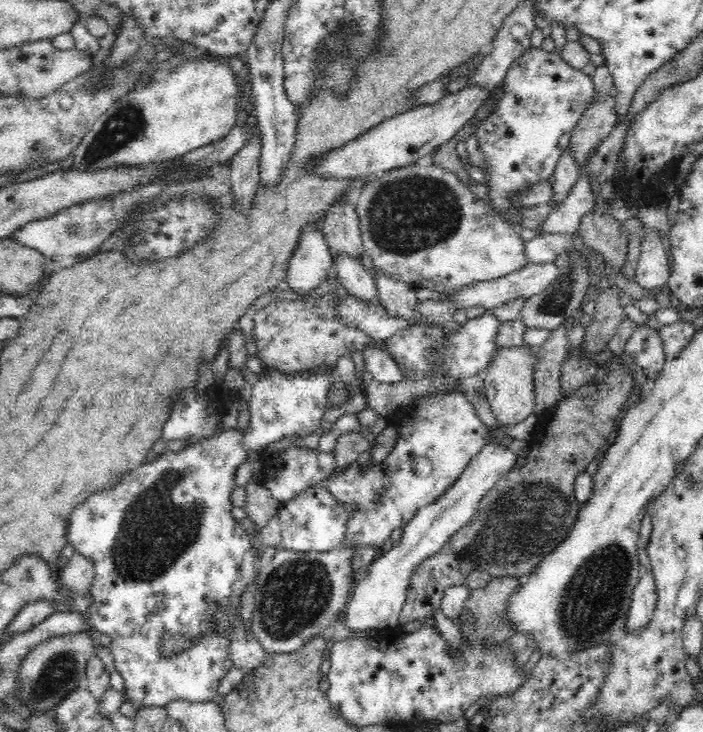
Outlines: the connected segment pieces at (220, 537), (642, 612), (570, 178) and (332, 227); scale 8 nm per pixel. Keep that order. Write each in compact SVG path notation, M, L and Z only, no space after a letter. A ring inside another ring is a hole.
M266 369L252 386L249 400L251 422L244 434L226 427L183 450L168 449L155 460L144 462L126 473L111 489L88 497L72 511L67 542L77 554L92 561L95 570L88 592L92 601L86 611L86 621L95 630L111 636L110 651L115 670L122 675L124 692L136 708L164 707L176 700L205 703L217 695L220 680L232 670L230 639L224 625L216 627L206 620L212 616L226 616L226 604L230 602L241 604L242 594L248 586L256 583L264 567L263 552L259 554L254 549L250 535L232 515L236 468L248 464L248 456L256 454L260 457L272 442L323 432L326 425L322 417L328 408L326 398L333 383L333 374L326 369L317 369L314 374L286 374ZM165 632L184 635L190 641L194 636L203 636L184 652L163 656L161 644Z
M643 571L632 594L625 630L632 632L646 626L654 614L656 602L656 579L652 571Z
M568 144L568 147L561 154L560 160L556 164L554 174L549 178L553 188L553 201L555 204L560 205L568 198L568 192L578 182L579 176L580 168L572 156Z
M342 196L326 210L322 229L333 256L345 254L358 258L365 252L360 219L346 196Z

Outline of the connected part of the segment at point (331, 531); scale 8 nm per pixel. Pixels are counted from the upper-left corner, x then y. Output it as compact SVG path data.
M321 484L308 487L279 509L280 529L282 529L282 548L294 552L330 552L338 548L347 531L351 517L350 507L334 498L330 489Z

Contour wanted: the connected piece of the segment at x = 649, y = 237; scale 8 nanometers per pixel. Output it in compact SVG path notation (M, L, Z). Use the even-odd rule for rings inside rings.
M645 229L635 270L635 282L644 288L650 297L660 294L664 286L669 284L671 273L666 255L658 229Z

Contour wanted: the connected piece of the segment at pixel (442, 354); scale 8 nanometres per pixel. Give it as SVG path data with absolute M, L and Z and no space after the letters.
M488 309L479 318L468 320L464 326L459 327L454 334L450 334L448 342L444 342L442 350L434 350L436 361L441 364L439 374L456 378L472 378L486 370L490 360L495 356L497 345L496 336L502 323L494 315L494 310Z

